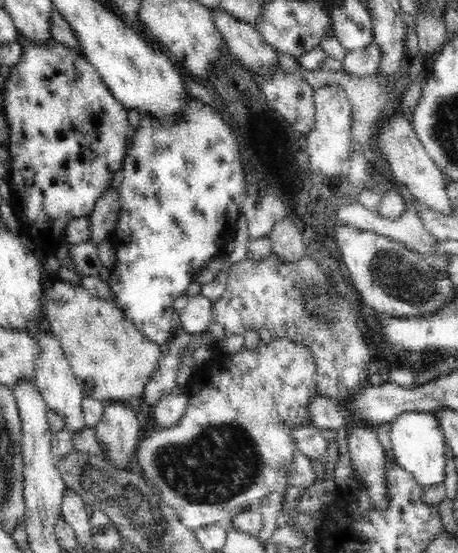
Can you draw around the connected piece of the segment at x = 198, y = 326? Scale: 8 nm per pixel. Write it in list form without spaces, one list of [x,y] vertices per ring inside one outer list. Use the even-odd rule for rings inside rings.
[[[202,294],[192,295],[185,307],[180,314],[181,329],[192,336],[206,332],[212,322],[213,302]]]

